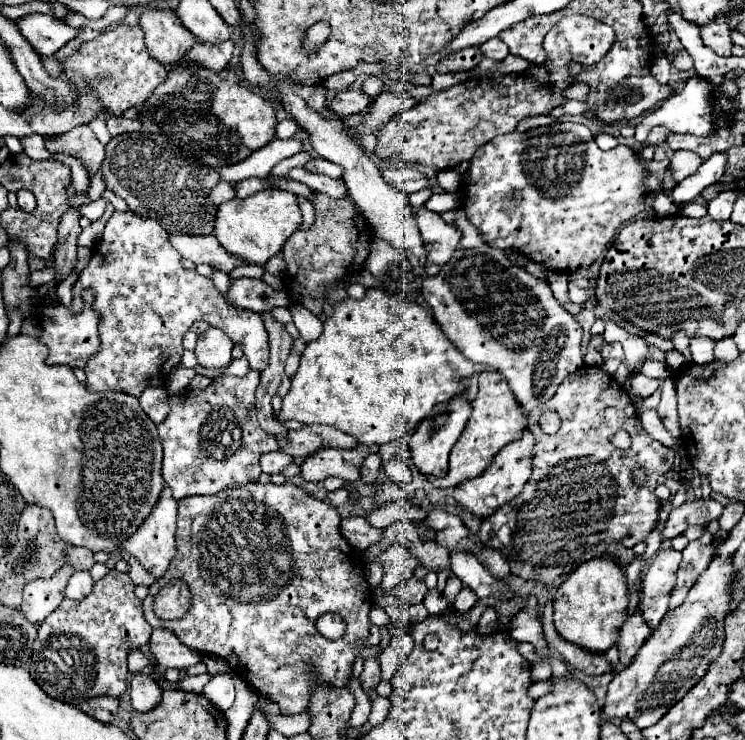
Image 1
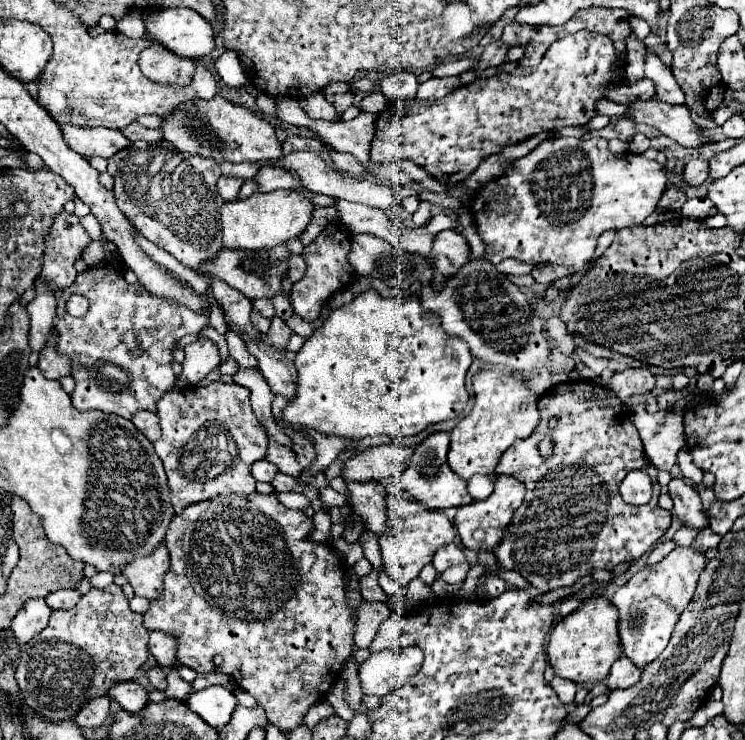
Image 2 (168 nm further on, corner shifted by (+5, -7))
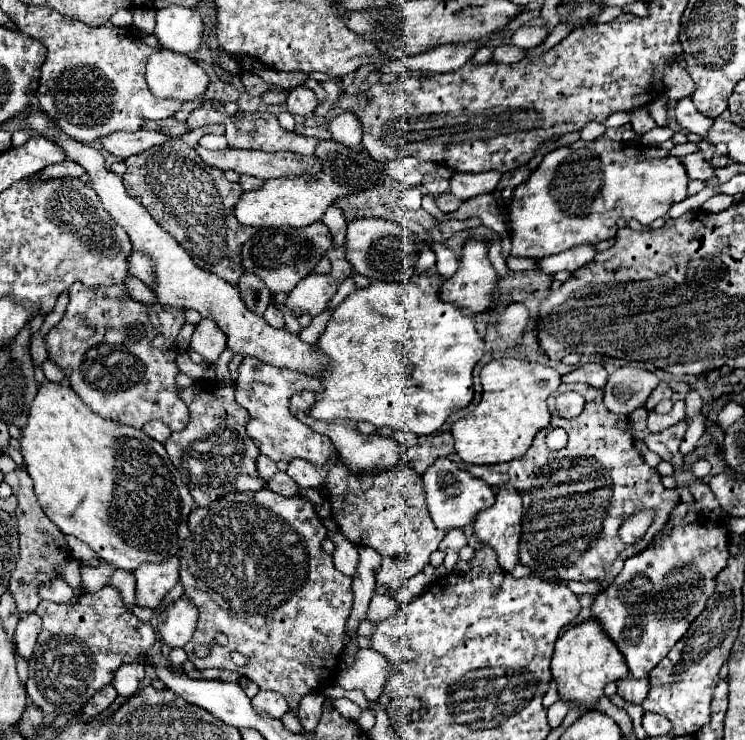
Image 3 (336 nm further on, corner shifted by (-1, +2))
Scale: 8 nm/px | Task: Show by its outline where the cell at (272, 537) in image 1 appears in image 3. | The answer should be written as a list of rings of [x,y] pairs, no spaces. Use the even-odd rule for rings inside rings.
[[[263,488],[259,492],[231,492],[219,500],[215,500],[215,504],[209,504],[207,508],[193,508],[191,510],[191,516],[187,520],[189,528],[191,528],[191,536],[183,542],[183,548],[179,552],[179,582],[183,584],[183,596],[187,600],[191,600],[197,610],[199,610],[199,622],[197,622],[197,630],[193,634],[193,638],[189,640],[189,644],[185,644],[185,652],[189,656],[189,660],[199,668],[199,670],[205,670],[205,668],[227,668],[227,670],[235,670],[239,672],[241,676],[247,676],[249,680],[257,682],[257,686],[261,690],[275,690],[279,694],[285,696],[287,704],[289,704],[289,710],[291,712],[297,712],[299,708],[299,702],[303,696],[311,694],[311,692],[319,692],[323,688],[327,688],[329,684],[333,684],[339,676],[339,662],[341,662],[341,652],[343,652],[343,646],[345,646],[345,624],[349,620],[349,614],[351,614],[351,608],[353,608],[353,592],[351,592],[351,584],[353,584],[353,578],[351,576],[345,576],[341,574],[335,564],[333,564],[333,558],[331,554],[327,554],[323,548],[321,548],[321,542],[327,538],[327,528],[323,526],[321,518],[317,516],[313,504],[301,496],[281,496],[281,494],[275,494],[271,492],[269,488]],[[217,632],[223,632],[229,642],[227,646],[219,646],[215,642],[215,636]],[[197,646],[209,646],[209,654],[199,658],[195,654],[195,648]],[[231,652],[239,652],[247,658],[247,664],[245,666],[235,666],[233,660],[231,660]]]

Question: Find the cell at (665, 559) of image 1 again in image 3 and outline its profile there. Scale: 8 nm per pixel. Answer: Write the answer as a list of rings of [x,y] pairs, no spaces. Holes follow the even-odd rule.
[[[697,520],[691,524],[677,524],[655,548],[643,550],[631,556],[619,576],[613,580],[609,588],[597,594],[591,610],[593,616],[599,618],[603,630],[615,640],[617,648],[623,652],[629,672],[635,678],[647,676],[651,668],[655,668],[667,652],[675,646],[675,642],[687,632],[689,624],[695,616],[705,608],[705,602],[715,592],[715,576],[727,564],[727,530],[719,524],[711,524],[705,520]]]

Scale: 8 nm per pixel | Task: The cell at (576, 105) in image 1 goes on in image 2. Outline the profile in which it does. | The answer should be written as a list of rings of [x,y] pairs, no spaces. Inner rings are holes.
[[[601,99],[597,102],[596,113],[597,115],[607,115],[609,117],[625,117],[627,107],[611,100]]]

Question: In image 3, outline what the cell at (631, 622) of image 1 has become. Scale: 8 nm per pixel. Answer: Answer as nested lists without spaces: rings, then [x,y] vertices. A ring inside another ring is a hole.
[[[627,676],[627,680],[617,680],[617,694],[633,704],[641,704],[649,692],[649,678],[635,680],[635,676]]]

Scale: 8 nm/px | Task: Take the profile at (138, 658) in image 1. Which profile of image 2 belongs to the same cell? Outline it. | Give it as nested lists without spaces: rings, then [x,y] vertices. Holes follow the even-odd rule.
[[[161,667],[149,669],[149,681],[151,681],[151,685],[153,685],[155,689],[161,689],[161,691],[167,689],[166,674]]]

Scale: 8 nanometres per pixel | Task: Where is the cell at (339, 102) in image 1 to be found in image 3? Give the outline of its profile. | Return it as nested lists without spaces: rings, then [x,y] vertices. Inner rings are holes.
[[[295,86],[287,98],[287,112],[289,114],[299,114],[299,116],[311,116],[315,114],[319,102],[313,90],[305,86]]]

